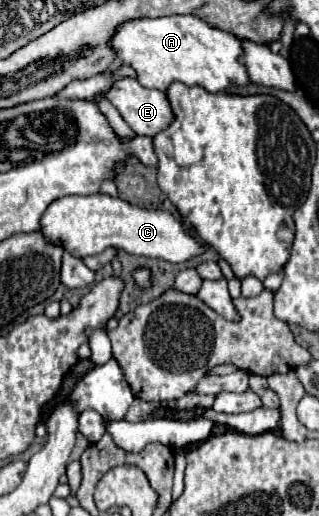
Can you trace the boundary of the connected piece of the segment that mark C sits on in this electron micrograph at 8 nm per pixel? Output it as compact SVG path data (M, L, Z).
M103 193L55 199L41 217L39 233L47 243L61 245L75 257L87 257L101 253L107 247L115 247L133 255L159 257L169 263L183 263L205 249L195 237L185 233L183 225L173 219L171 213L133 207L119 197L109 197Z

